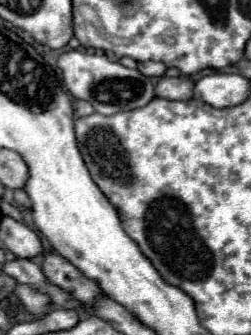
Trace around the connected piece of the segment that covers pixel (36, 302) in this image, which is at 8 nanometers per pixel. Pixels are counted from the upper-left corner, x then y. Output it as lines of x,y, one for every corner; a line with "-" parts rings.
18,285
16,287
16,295
20,299
20,303
26,307
26,311
34,313
34,315
42,315
50,311
50,299
44,293
32,291
28,285

